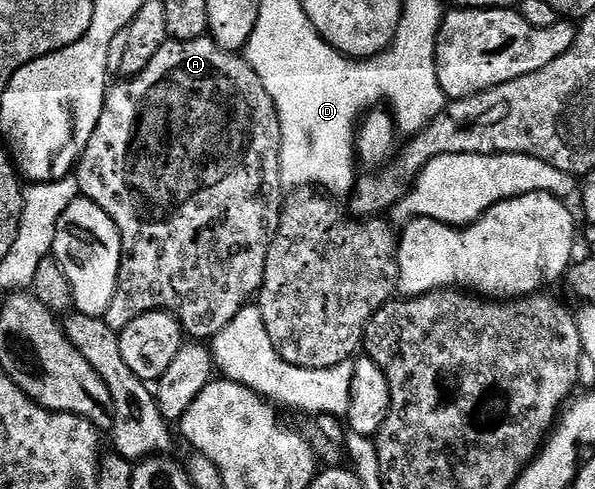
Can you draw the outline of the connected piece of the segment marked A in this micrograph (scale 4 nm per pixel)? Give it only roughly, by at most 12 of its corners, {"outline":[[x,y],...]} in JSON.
{"outline":[[168,38],[108,90],[80,196],[101,317],[211,341],[263,286],[281,121],[242,54]]}

